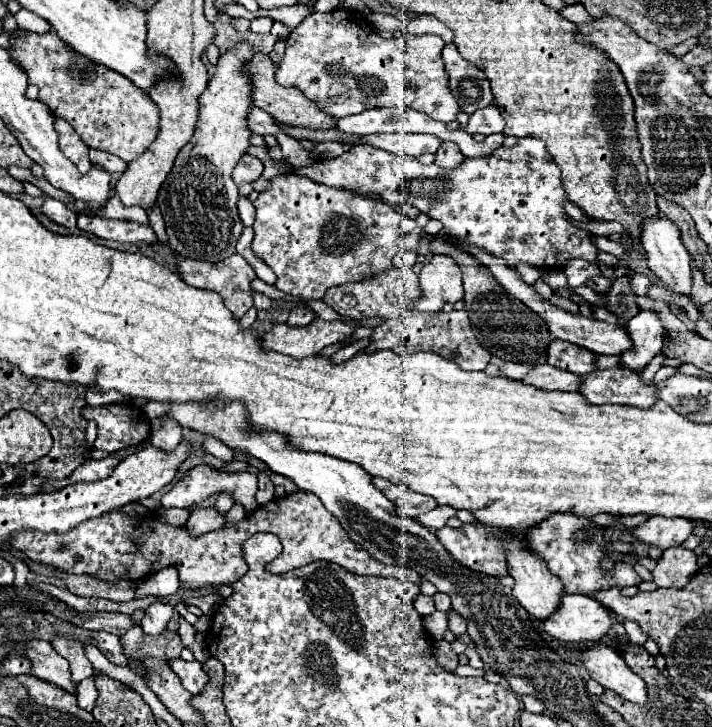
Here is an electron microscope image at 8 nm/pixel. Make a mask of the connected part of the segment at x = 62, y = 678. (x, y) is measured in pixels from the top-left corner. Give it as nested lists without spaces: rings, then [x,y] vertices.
[[[18,640],[16,650],[24,650],[32,660],[32,674],[50,684],[56,684],[68,692],[76,692],[76,684],[70,678],[68,662],[54,652],[46,640]]]

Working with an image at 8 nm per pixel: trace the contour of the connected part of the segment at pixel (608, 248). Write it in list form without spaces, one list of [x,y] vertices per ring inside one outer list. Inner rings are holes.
[[[592,235],[591,239],[599,251],[612,254],[619,259],[623,259],[626,254],[621,244],[610,241],[607,237]]]

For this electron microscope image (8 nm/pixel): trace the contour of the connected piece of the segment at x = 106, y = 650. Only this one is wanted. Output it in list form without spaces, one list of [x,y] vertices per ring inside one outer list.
[[[92,632],[94,634],[94,640],[96,640],[96,646],[98,650],[112,662],[112,664],[118,664],[118,666],[126,666],[128,658],[122,654],[122,648],[120,648],[120,642],[114,634],[108,634],[108,632]]]

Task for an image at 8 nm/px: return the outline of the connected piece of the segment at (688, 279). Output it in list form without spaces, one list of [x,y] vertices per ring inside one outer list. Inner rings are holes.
[[[658,214],[656,218],[650,218],[644,222],[644,230],[642,230],[642,246],[646,250],[646,260],[648,260],[648,268],[662,280],[662,284],[666,288],[670,288],[672,292],[678,294],[686,294],[690,296],[692,290],[692,268],[690,268],[690,256],[682,246],[680,240],[680,232],[676,228],[674,222],[666,220],[662,214]]]

